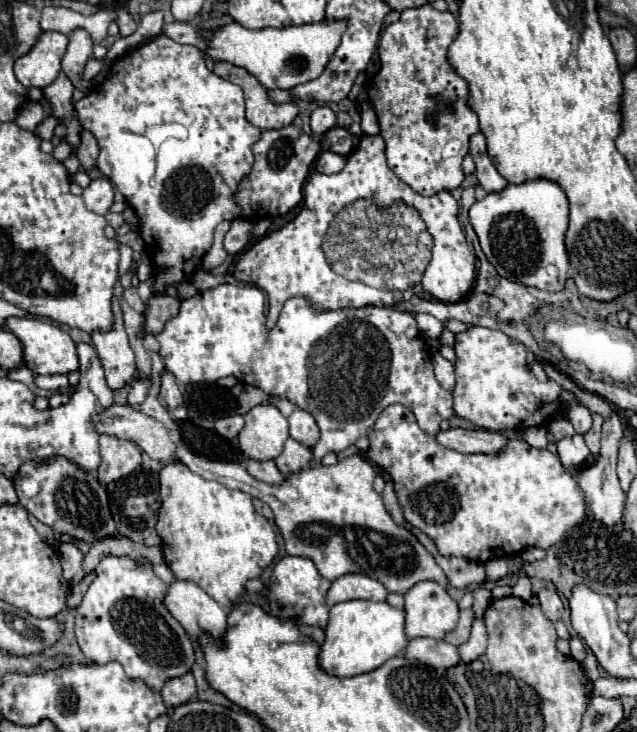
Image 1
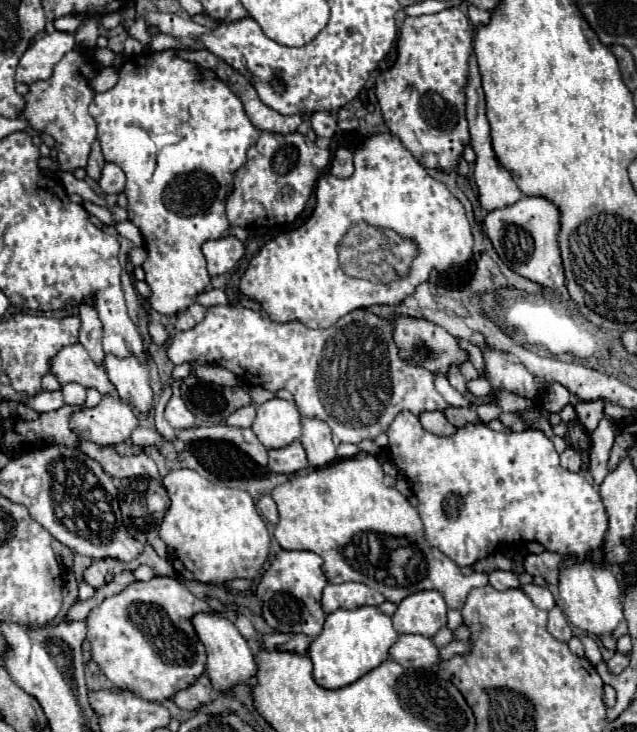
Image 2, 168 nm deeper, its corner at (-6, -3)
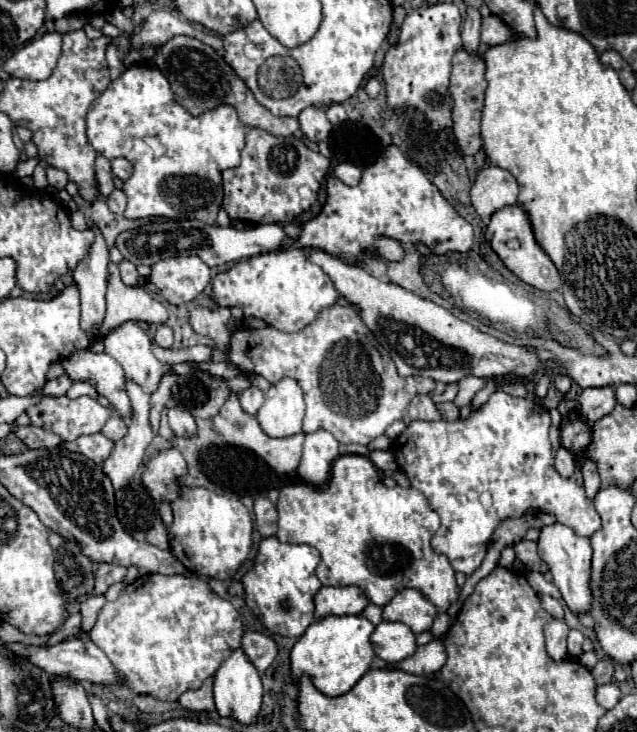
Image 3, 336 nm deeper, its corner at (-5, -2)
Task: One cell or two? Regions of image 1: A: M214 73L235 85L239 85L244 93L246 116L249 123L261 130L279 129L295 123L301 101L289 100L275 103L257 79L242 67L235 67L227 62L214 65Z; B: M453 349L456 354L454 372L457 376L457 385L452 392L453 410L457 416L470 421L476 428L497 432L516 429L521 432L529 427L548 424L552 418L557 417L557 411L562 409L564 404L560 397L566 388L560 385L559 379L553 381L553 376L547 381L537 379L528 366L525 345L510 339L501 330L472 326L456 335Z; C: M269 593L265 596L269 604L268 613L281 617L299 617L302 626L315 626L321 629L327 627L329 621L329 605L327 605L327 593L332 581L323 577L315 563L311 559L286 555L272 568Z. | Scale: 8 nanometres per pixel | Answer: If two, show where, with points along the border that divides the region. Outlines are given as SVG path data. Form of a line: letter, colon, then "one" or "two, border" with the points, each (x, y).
A: one
B: one
C: one

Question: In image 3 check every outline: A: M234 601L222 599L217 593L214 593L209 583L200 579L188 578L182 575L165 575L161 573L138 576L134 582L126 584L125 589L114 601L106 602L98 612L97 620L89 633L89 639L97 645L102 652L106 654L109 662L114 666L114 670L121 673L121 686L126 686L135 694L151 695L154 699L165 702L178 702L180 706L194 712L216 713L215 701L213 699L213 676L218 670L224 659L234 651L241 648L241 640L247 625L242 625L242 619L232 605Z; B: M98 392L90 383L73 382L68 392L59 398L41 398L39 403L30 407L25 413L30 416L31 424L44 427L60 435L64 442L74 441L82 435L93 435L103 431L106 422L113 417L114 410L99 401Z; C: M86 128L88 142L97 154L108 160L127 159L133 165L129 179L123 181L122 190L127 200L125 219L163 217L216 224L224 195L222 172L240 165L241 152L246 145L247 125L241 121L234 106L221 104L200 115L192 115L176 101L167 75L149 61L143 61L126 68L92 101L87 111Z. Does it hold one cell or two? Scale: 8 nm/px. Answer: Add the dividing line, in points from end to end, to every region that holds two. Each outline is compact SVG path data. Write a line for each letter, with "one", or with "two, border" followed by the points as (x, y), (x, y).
A: two, border (212, 676), (209, 676), (198, 688), (186, 690), (177, 699), (178, 701)
B: two, border (64, 394), (70, 398), (86, 395), (98, 399)
C: one

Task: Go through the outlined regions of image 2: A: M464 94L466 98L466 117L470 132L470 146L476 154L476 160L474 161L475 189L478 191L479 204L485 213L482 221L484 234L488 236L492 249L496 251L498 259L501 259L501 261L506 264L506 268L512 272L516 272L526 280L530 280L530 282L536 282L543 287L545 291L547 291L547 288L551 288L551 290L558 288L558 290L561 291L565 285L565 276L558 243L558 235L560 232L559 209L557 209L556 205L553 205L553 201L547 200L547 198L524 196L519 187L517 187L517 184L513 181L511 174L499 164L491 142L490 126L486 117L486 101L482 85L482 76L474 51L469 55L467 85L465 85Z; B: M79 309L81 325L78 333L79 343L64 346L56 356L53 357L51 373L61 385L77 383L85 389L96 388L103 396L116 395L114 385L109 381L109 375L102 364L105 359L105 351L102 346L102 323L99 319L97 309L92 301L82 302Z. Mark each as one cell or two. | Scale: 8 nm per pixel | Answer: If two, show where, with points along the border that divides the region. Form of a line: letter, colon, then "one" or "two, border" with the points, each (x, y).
A: two, border (523, 196), (510, 205), (493, 209), (485, 214)
B: two, border (79, 342), (88, 355), (95, 362), (101, 364)

